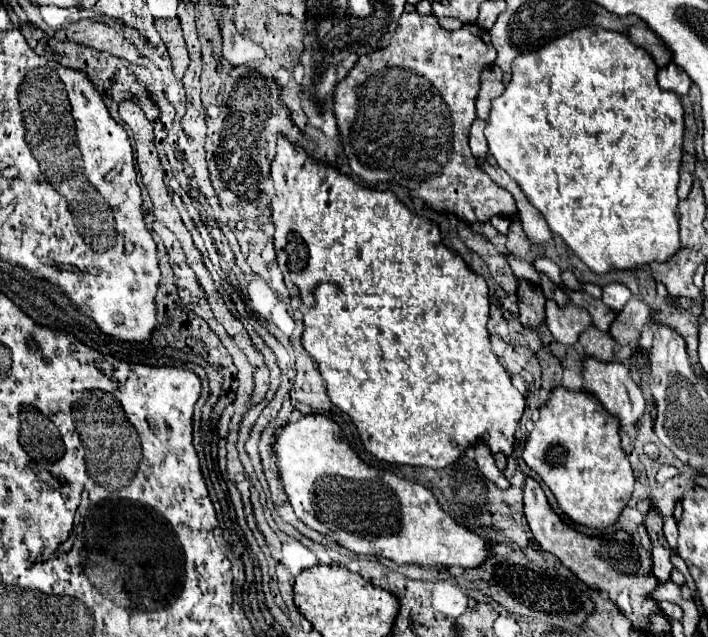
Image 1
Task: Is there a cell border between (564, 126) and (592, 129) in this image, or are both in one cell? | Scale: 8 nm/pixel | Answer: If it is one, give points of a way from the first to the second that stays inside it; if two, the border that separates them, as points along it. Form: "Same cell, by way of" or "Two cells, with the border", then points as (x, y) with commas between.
Same cell, by way of (574, 130), (583, 118)

